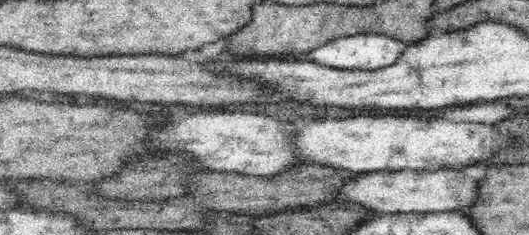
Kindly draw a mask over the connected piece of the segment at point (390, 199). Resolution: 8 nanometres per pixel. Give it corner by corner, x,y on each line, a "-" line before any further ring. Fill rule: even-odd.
428,170
365,172
348,182
342,189
341,201
352,202
369,207
382,214
395,214
412,212
445,212
468,209
475,204
479,194
479,180
474,181
461,170

